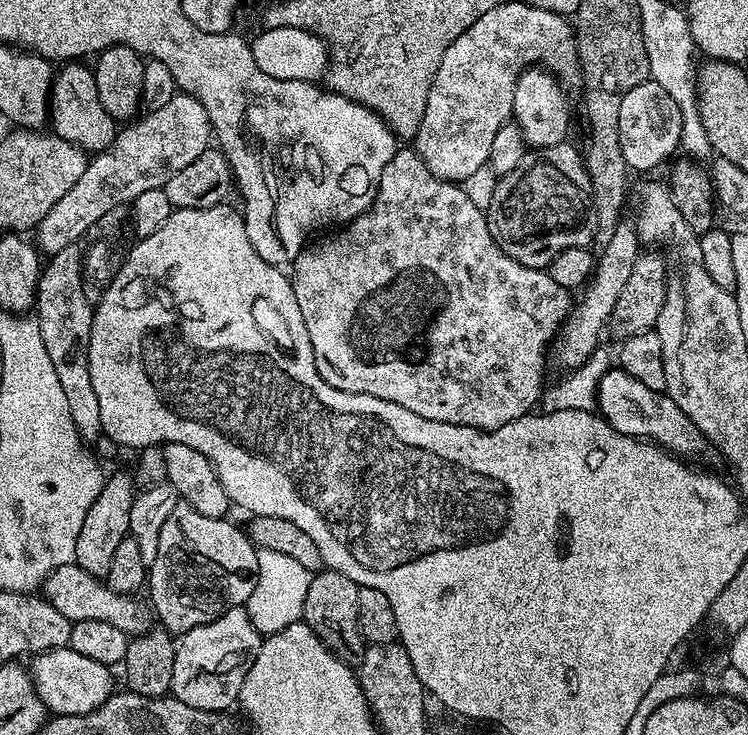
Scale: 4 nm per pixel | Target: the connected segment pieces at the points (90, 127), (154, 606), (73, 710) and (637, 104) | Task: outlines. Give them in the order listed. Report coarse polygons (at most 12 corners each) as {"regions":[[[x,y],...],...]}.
{"regions":[[[68,62],[51,84],[55,135],[105,152],[118,121],[98,98],[96,73]],[[174,506],[146,576],[169,633],[247,605],[258,548]],[[73,648],[31,657],[49,713],[90,714],[114,691],[113,669]],[[649,78],[618,106],[618,142],[633,173],[680,148],[678,103]]]}

